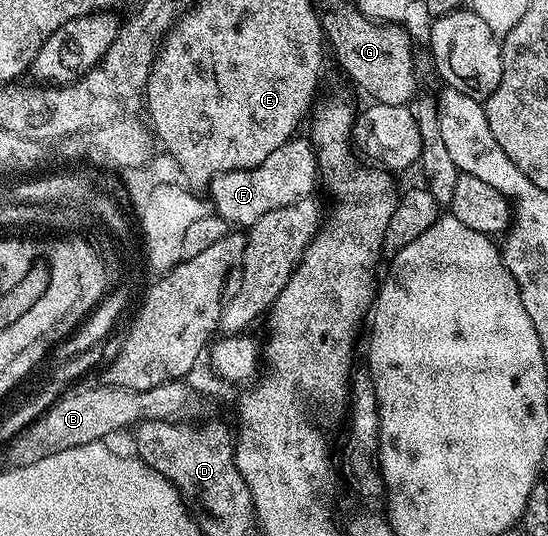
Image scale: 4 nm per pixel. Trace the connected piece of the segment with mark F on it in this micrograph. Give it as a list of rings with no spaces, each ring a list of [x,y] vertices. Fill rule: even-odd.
[[[295,137],[290,139],[276,153],[264,157],[260,165],[250,167],[246,171],[229,171],[211,179],[209,202],[213,214],[226,220],[227,224],[239,223],[239,228],[249,229],[264,213],[272,213],[272,209],[284,209],[284,205],[292,205],[297,199],[313,196],[314,182],[318,179],[320,164],[309,138]]]

